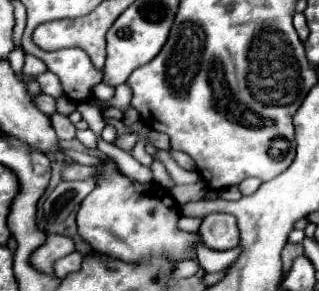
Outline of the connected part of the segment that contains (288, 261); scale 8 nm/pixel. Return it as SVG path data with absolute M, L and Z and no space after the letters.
M286 243L286 247L284 247L284 251L282 251L282 263L284 263L284 273L288 273L290 271L290 267L292 267L292 261L296 259L296 257L300 257L302 255L302 245L300 243Z

